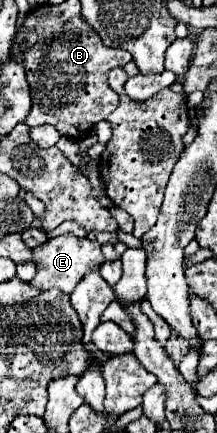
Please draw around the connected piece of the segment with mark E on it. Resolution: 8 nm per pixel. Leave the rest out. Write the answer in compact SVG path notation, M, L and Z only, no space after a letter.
M63 234L63 236L51 238L47 244L35 248L33 252L35 252L35 260L37 260L37 276L31 280L31 286L39 288L39 290L49 290L49 288L57 286L65 294L71 294L75 290L75 286L83 280L83 276L91 270L99 270L105 260L105 256L101 252L101 244L97 240L77 238L73 234Z

